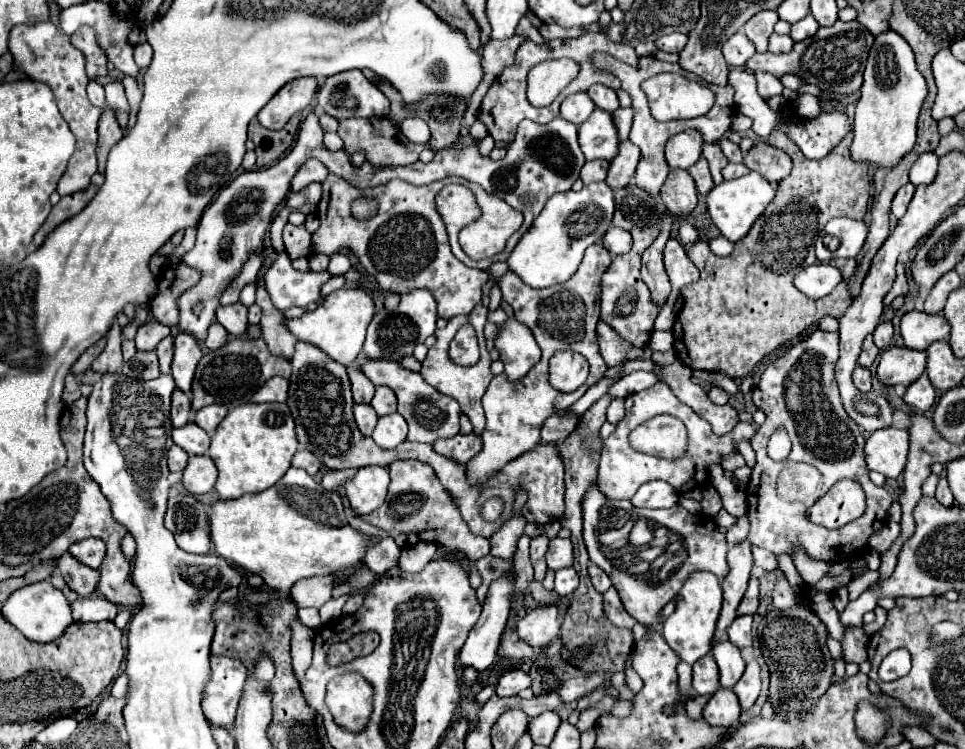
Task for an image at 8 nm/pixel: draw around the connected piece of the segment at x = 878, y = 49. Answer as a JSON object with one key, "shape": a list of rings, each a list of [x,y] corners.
{"shape":[[[893,30],[879,34],[869,52],[865,82],[861,86],[861,98],[853,116],[853,162],[873,168],[895,168],[915,146],[917,116],[925,96],[927,84],[915,66],[911,46]]]}

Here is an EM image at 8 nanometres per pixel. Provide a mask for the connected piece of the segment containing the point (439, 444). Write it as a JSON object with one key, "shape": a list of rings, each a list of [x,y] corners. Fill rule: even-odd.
{"shape":[[[455,434],[453,438],[439,438],[435,444],[435,450],[439,454],[445,454],[449,458],[457,458],[457,462],[469,462],[475,454],[479,454],[483,440],[477,434]]]}

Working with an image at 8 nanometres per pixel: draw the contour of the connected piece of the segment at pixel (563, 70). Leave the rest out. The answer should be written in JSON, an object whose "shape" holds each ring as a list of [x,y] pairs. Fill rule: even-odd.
{"shape":[[[567,58],[545,60],[529,72],[527,98],[533,106],[549,106],[577,76],[577,64]]]}

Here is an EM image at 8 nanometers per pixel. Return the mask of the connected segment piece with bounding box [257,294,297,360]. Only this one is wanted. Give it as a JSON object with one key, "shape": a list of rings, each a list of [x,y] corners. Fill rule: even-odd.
{"shape":[[[257,296],[257,306],[263,312],[261,318],[261,336],[267,342],[271,354],[275,356],[283,356],[289,358],[293,356],[293,346],[297,342],[297,338],[287,330],[285,326],[285,314],[281,310],[277,310],[271,302],[269,296]]]}

